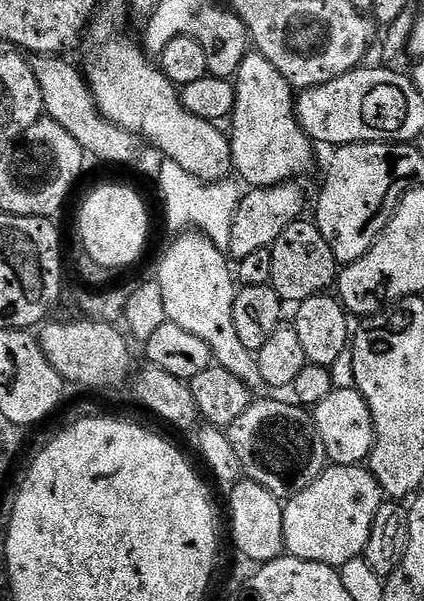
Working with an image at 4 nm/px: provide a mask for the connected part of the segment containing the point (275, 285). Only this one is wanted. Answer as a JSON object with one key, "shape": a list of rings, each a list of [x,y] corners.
{"shape":[[[301,218],[292,225],[286,226],[286,230],[282,231],[281,236],[270,247],[270,254],[272,254],[272,260],[270,259],[270,287],[278,293],[281,301],[284,302],[309,300],[312,296],[327,293],[337,283],[338,265],[334,254],[315,223],[308,221],[307,224],[306,221],[307,219]]]}

